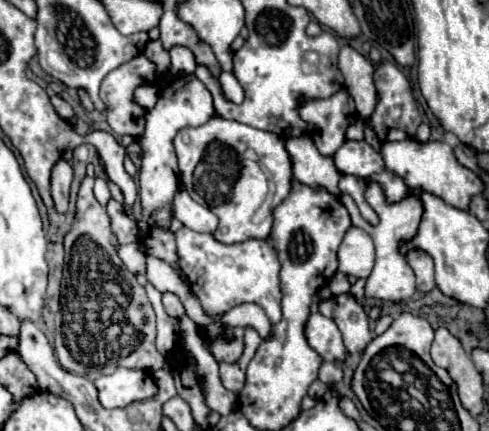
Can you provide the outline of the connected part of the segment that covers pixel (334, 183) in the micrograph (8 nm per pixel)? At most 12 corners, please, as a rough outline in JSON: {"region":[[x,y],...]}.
{"region":[[308,134],[284,146],[300,184],[340,196],[341,174]]}

